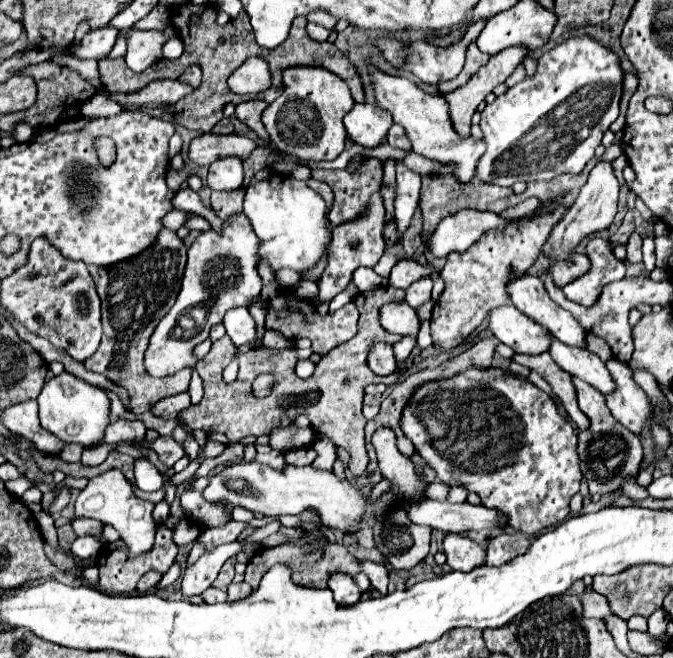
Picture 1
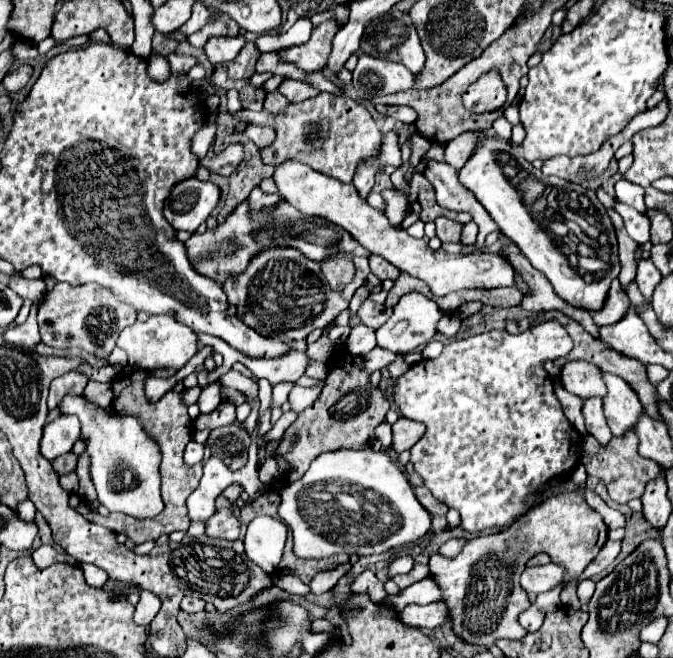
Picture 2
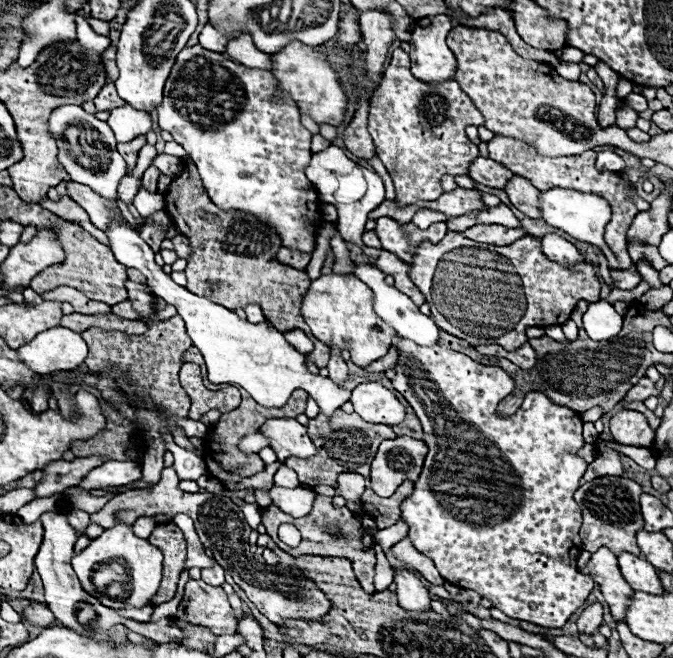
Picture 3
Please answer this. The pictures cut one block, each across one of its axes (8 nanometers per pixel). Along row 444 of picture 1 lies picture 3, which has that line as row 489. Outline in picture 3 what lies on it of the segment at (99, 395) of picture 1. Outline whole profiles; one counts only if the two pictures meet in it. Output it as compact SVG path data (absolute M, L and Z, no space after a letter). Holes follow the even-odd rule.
M108 460L96 470L92 470L78 486L86 492L98 490L102 486L126 486L142 478L142 466L136 462L118 462L118 460Z

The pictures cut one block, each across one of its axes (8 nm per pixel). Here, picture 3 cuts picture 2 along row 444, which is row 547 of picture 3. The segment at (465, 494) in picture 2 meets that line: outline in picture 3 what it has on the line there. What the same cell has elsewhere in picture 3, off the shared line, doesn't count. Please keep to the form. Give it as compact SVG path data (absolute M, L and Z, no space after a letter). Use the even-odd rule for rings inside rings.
M398 338L394 346L398 350L398 360L396 360L396 366L394 366L396 376L392 378L392 384L412 404L414 412L418 414L418 418L424 426L424 442L430 448L430 452L426 456L426 462L424 462L424 470L422 470L418 482L414 484L412 496L402 502L402 518L410 526L408 538L412 540L412 546L418 552L422 552L424 556L432 558L432 562L436 564L438 572L442 574L442 578L446 582L450 582L454 586L460 586L460 588L466 588L466 590L478 592L482 598L492 600L492 606L502 610L510 618L526 620L526 622L532 622L532 624L542 626L542 628L562 628L568 622L568 618L574 614L574 610L578 610L586 602L588 594L594 588L594 580L576 570L576 558L582 550L582 542L578 538L578 528L582 524L582 512L580 512L580 506L574 502L572 496L578 490L578 486L580 486L578 482L582 480L584 470L588 466L580 456L576 456L576 452L584 446L580 414L566 408L566 406L554 404L542 392L528 392L526 402L522 402L522 406L512 416L502 418L502 416L498 416L496 408L498 408L500 400L504 400L508 394L514 392L514 380L502 368L478 364L472 358L468 358L460 352L454 352L450 348L418 346L418 344L414 344L412 340L406 340L406 338Z

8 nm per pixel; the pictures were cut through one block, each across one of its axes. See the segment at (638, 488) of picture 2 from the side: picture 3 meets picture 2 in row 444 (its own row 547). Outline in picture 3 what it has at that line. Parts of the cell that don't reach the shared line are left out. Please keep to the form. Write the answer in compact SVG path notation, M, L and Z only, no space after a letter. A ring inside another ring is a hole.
M602 476L592 482L586 482L580 486L574 494L574 500L582 508L582 528L580 528L580 538L582 546L588 552L596 552L598 548L606 546L614 556L622 552L630 552L640 556L640 550L636 546L636 532L644 528L644 518L640 510L640 496L642 488L634 480L620 478L620 476Z

